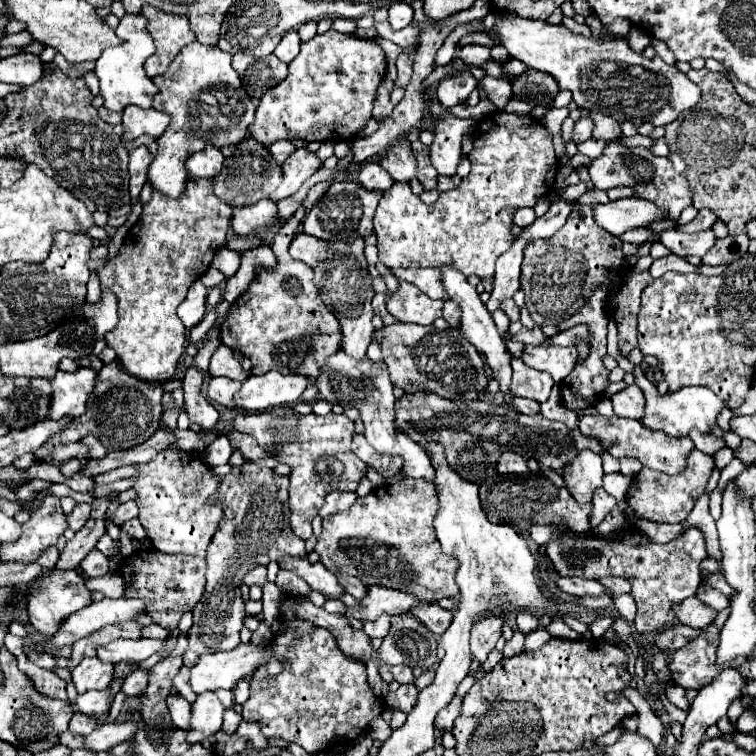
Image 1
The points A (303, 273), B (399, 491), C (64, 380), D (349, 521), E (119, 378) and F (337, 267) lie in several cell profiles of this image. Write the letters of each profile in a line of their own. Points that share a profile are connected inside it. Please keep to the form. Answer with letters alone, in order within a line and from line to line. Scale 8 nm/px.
A
B D
C
E
F

